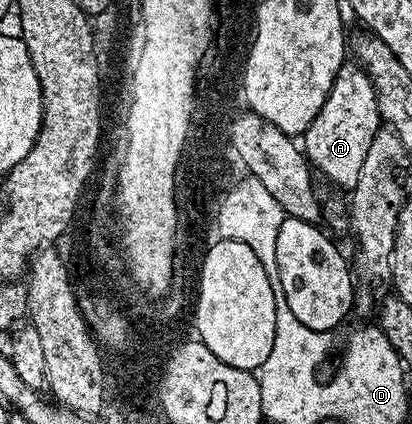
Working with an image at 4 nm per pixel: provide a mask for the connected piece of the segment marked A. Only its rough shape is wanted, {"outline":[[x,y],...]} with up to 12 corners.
{"outline":[[343,63],[304,133],[306,159],[353,190],[379,127],[377,92]]}

